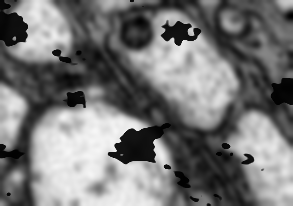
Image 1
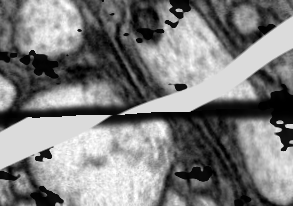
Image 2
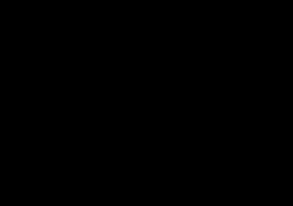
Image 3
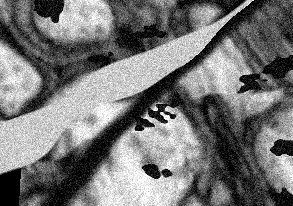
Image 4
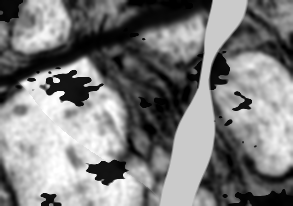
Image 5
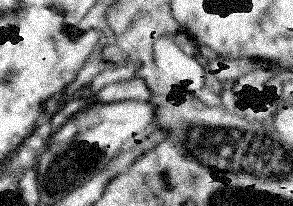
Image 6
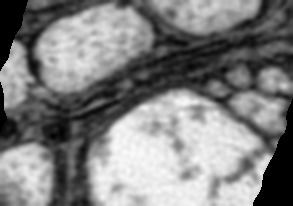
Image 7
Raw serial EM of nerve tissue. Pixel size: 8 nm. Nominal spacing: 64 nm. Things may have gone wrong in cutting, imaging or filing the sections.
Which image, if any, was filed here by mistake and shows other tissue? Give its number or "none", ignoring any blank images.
6

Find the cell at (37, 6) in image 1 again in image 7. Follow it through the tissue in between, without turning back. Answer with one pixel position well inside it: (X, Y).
(23, 179)

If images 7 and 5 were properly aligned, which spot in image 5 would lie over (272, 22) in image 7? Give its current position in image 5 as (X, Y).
(258, 190)

